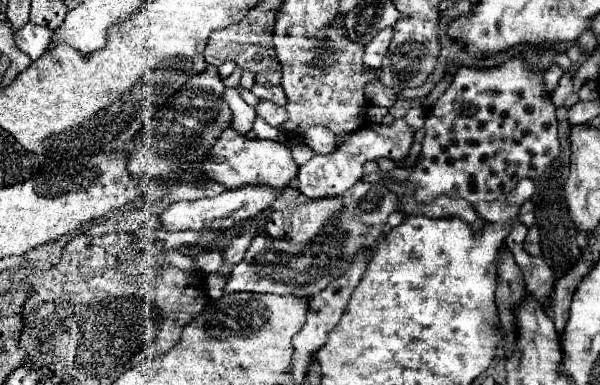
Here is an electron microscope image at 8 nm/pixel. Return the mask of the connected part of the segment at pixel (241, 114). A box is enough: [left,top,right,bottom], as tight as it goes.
[225,89,255,133]

